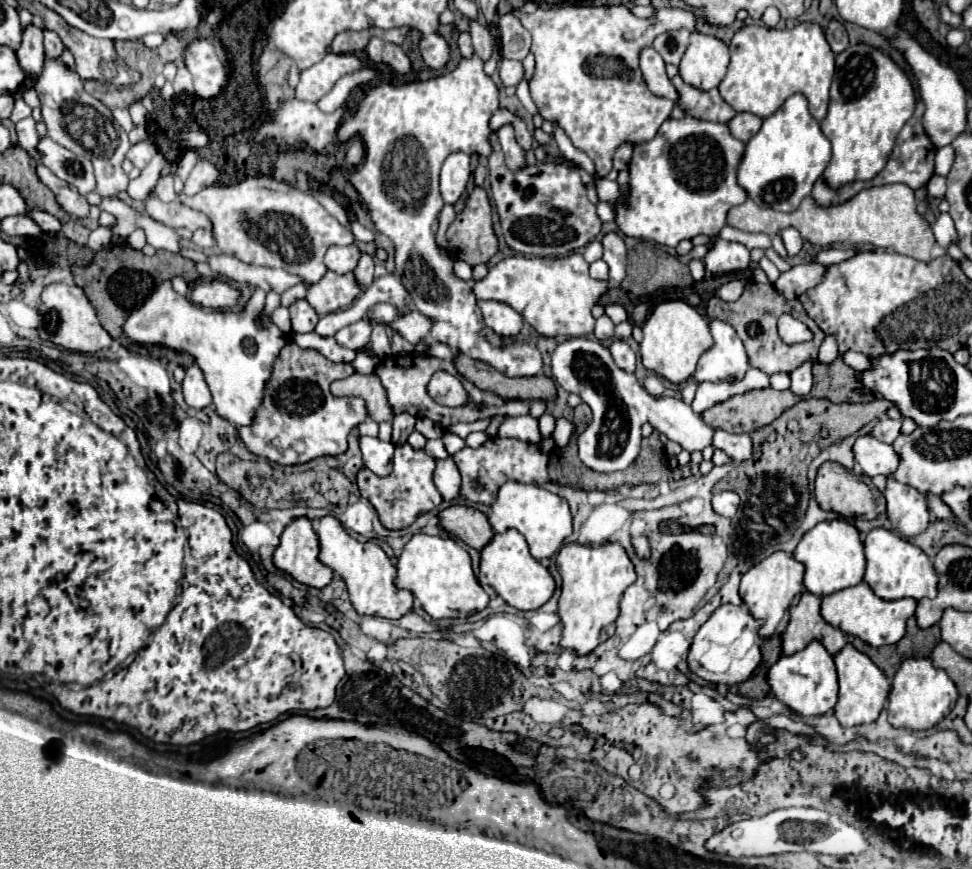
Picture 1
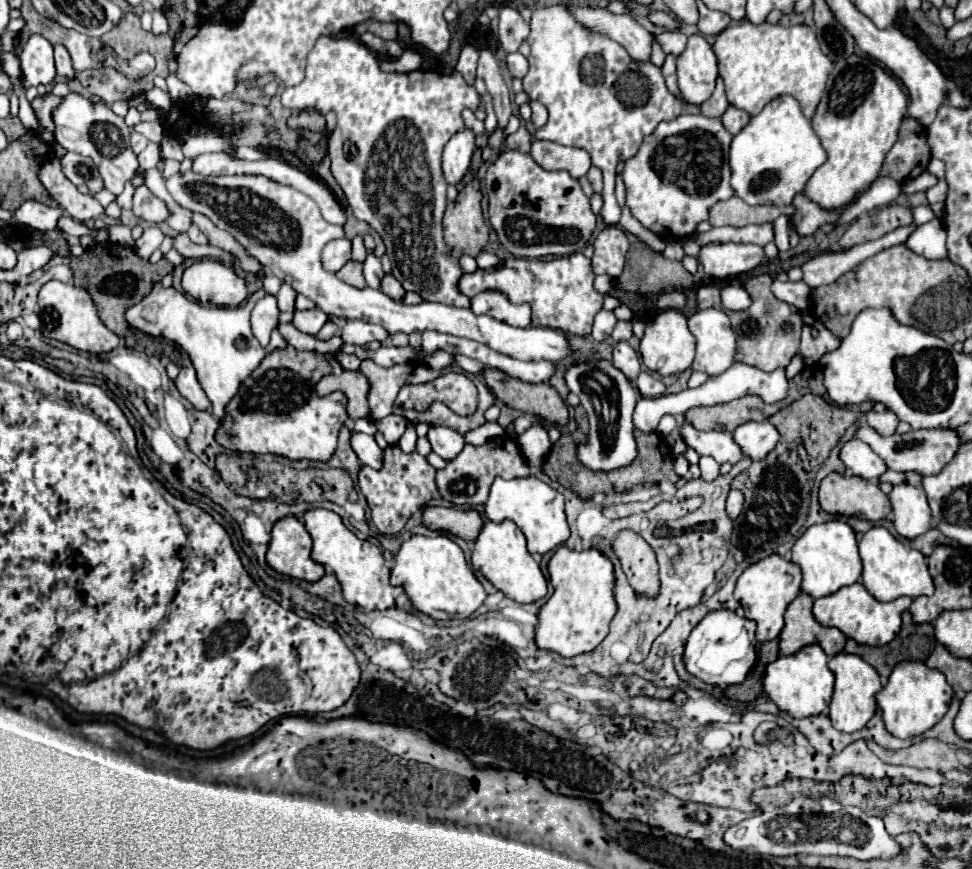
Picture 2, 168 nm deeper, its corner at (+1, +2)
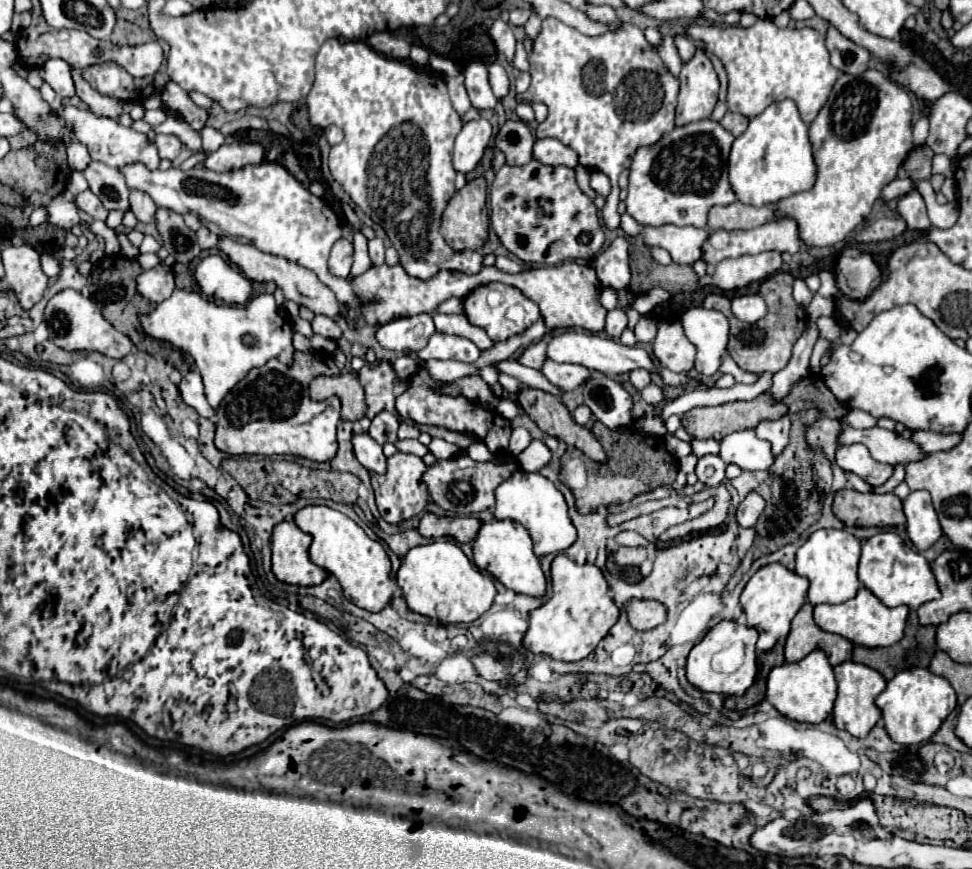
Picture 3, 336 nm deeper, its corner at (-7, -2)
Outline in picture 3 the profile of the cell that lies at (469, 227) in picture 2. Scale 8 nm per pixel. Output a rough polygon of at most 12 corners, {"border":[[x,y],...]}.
{"border":[[483,176],[449,200],[441,232],[451,248],[479,250],[489,236]]}

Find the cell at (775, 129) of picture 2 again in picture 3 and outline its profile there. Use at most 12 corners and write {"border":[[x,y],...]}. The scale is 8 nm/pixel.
{"border":[[793,100],[751,118],[733,142],[739,202],[777,204],[815,184]]}

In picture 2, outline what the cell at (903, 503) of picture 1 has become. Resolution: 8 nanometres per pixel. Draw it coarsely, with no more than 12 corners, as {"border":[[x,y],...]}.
{"border":[[901,484],[889,494],[893,526],[913,540],[931,528],[923,488]]}

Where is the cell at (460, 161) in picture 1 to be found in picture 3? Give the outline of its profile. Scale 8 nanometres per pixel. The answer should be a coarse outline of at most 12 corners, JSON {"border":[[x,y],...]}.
{"border":[[487,120],[463,124],[453,148],[453,168],[471,172],[491,140]]}

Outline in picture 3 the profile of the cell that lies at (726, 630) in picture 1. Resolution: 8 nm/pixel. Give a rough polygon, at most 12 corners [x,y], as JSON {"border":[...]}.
{"border":[[717,622],[687,656],[703,692],[743,694],[757,674],[757,630]]}

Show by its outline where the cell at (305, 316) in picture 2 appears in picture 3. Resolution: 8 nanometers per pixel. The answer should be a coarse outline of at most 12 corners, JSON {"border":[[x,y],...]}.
{"border":[[315,316],[311,326],[319,336],[339,340],[341,328],[333,318]]}

